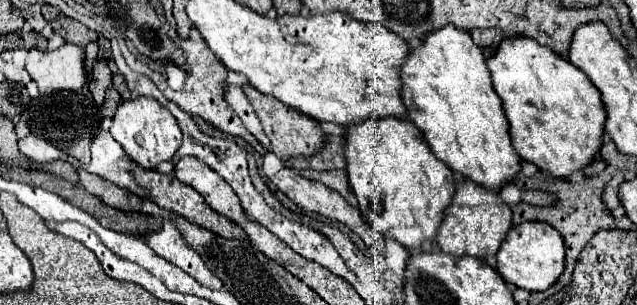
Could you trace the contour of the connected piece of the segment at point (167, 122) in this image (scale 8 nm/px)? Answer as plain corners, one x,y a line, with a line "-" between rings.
136,97
124,101
112,119
110,133
122,145
124,153
144,169
154,169
162,161
172,161
182,143
182,131
174,115
152,97

